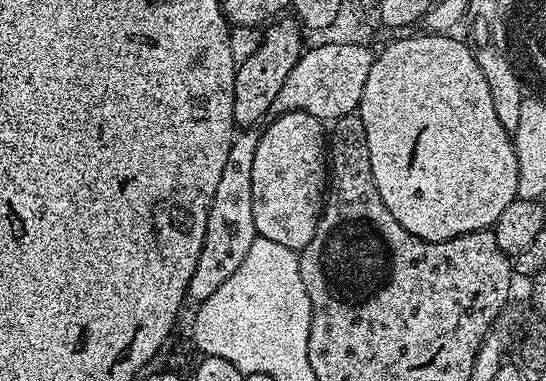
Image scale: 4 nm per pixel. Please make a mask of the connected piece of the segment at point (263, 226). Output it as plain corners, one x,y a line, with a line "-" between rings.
293,110
287,114
279,114
273,119
274,123
265,131
264,129
258,135
256,144
256,157
252,159
252,220
259,238
267,238
274,241
275,244
284,244
284,248
292,248
301,252
312,240
312,236
318,227
318,217
322,214
324,205
324,195
328,189
328,130
324,125
323,119
305,114
299,110

